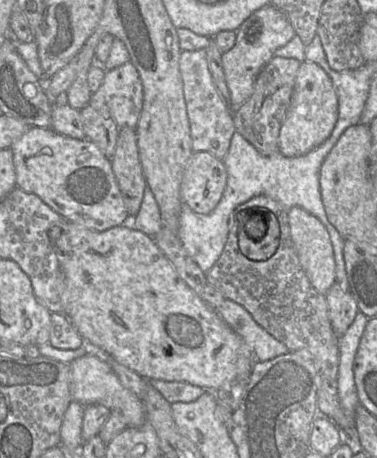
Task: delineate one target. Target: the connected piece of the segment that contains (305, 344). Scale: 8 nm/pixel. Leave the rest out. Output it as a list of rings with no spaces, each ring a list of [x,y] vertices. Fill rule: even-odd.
[[[255,196],[233,211],[228,227],[224,249],[212,268],[206,272],[207,283],[218,289],[225,299],[244,307],[258,325],[282,342],[289,351],[306,350],[310,354],[317,371],[318,412],[333,421],[338,428],[347,427],[337,390],[339,337],[332,329],[325,295],[312,287],[300,266],[291,240],[287,210],[267,196]],[[252,207],[268,210],[269,216],[274,216],[280,227],[277,250],[264,261],[248,259],[238,247],[239,211]]]

